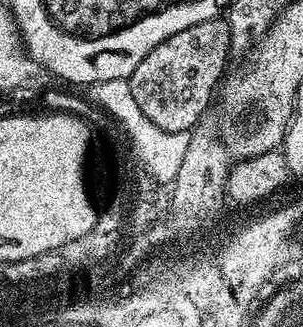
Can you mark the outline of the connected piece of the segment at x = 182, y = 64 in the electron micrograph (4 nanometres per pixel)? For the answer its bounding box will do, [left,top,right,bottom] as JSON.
[130,17,231,133]

